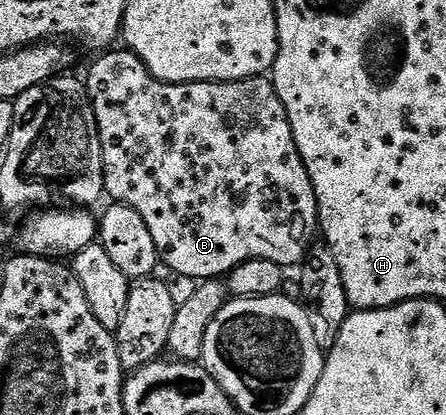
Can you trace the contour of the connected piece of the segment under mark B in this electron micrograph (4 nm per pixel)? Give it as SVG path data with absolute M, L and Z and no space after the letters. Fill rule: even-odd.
M128 48L110 49L102 53L101 58L89 70L87 85L89 99L95 112L95 120L101 137L103 152L103 172L105 173L105 194L113 197L114 203L135 208L139 216L143 216L147 229L155 240L158 259L165 262L174 271L174 275L198 280L217 280L227 276L239 264L247 260L271 260L276 266L288 268L304 263L311 247L314 245L313 233L319 230L317 221L317 201L315 188L311 184L311 176L299 156L299 148L295 144L295 136L291 132L291 120L287 120L287 108L283 108L283 100L279 100L279 92L275 92L272 81L268 77L244 78L234 82L164 82L153 78L151 72Z

